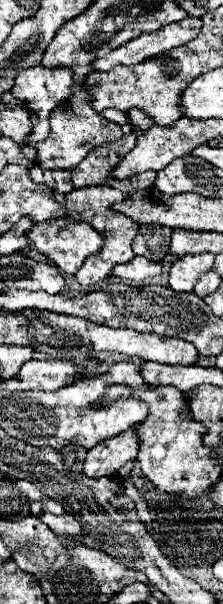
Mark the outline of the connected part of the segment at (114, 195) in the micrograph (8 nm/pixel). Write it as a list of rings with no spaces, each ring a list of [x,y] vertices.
[[[88,186],[88,188],[78,188],[78,190],[70,192],[70,194],[66,194],[68,218],[92,224],[92,228],[96,232],[102,232],[102,236],[106,236],[106,244],[102,244],[102,252],[96,252],[94,256],[88,256],[84,260],[82,268],[76,272],[76,280],[82,286],[92,286],[92,284],[108,278],[116,264],[130,262],[134,258],[132,240],[134,240],[140,224],[134,222],[132,218],[128,218],[126,214],[120,214],[120,212],[114,210],[114,204],[122,202],[124,198],[128,198],[128,194],[124,194],[124,192],[116,190],[116,188],[110,188],[110,186]]]

